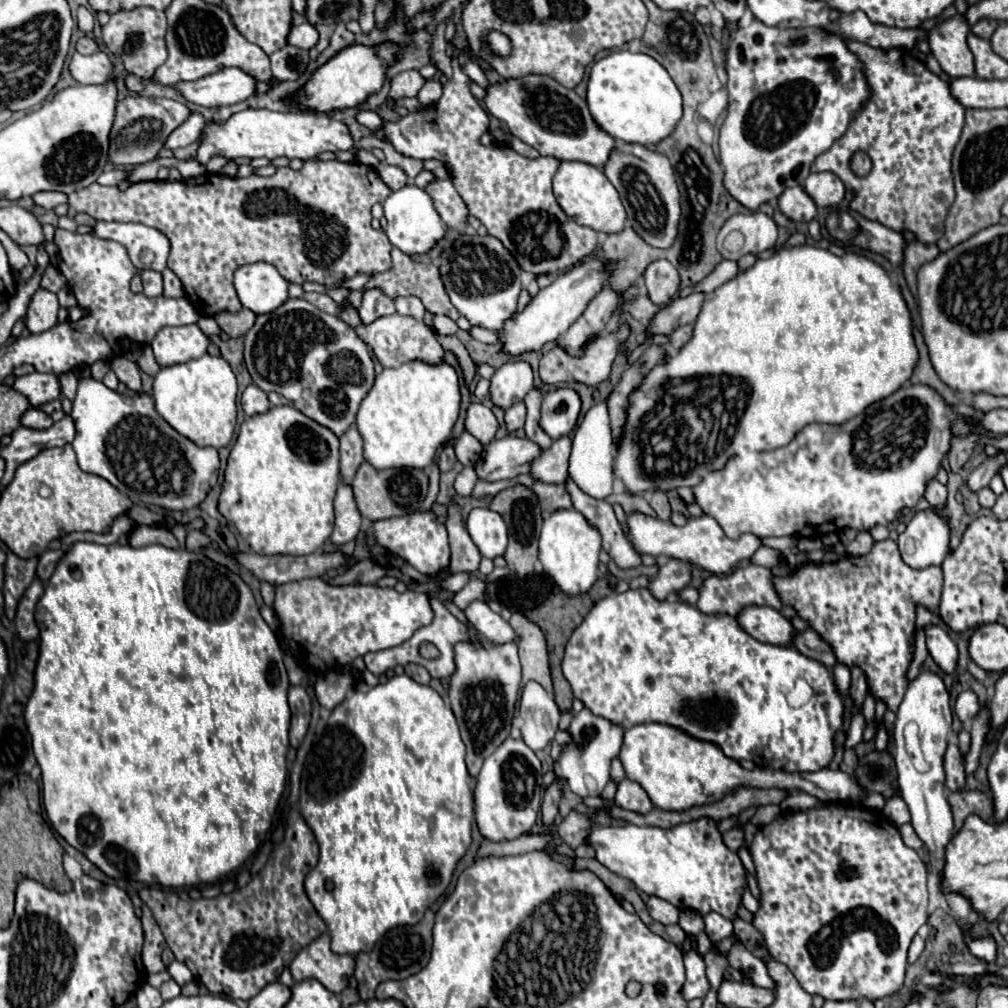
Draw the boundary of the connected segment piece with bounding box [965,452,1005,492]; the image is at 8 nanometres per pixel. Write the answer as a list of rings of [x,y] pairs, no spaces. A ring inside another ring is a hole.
[[[999,452],[997,456],[987,458],[981,466],[977,466],[975,470],[969,472],[965,484],[969,486],[971,492],[979,492],[983,486],[989,484],[989,480],[999,472],[999,468],[1001,468],[1003,464],[1005,464],[1005,454],[1003,454],[1003,452]]]

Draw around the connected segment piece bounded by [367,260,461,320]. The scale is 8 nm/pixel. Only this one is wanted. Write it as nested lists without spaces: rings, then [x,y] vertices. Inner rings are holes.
[[[407,262],[407,276],[371,276],[367,288],[379,288],[389,298],[417,296],[431,314],[443,314],[457,320],[461,314],[449,300],[445,286],[441,284],[439,266],[423,262]]]

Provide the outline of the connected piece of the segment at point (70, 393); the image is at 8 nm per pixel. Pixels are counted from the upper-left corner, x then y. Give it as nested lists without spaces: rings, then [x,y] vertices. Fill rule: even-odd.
[[[67,372],[67,374],[61,374],[59,376],[59,382],[61,382],[61,394],[69,400],[75,398],[75,392],[77,392],[77,376],[75,372]]]

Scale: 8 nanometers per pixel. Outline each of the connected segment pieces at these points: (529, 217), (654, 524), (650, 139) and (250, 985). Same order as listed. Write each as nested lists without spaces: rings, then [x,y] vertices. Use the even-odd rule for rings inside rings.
[[[455,60],[453,62],[453,78],[445,84],[441,100],[435,106],[427,108],[425,114],[411,112],[405,118],[401,118],[399,122],[385,122],[383,134],[385,134],[385,140],[389,144],[393,144],[397,152],[401,152],[405,156],[419,158],[419,160],[437,158],[443,164],[447,164],[447,168],[451,170],[451,180],[455,184],[459,196],[467,204],[469,214],[475,216],[477,220],[481,220],[481,224],[487,228],[487,232],[491,236],[501,240],[501,244],[511,252],[511,256],[517,260],[521,270],[531,272],[535,276],[557,274],[557,272],[577,264],[581,258],[589,256],[591,252],[595,252],[595,248],[599,246],[597,232],[587,226],[579,226],[575,220],[571,220],[553,196],[551,180],[561,162],[551,156],[545,156],[545,158],[539,156],[535,160],[529,160],[529,158],[519,156],[511,146],[483,146],[479,142],[479,138],[483,132],[487,132],[487,128],[489,128],[489,116],[481,108],[481,104],[471,96],[469,78],[459,68],[459,62]]]
[[[631,512],[627,516],[629,524],[629,540],[635,546],[637,552],[649,554],[649,556],[671,556],[679,560],[689,560],[695,566],[705,568],[711,574],[727,574],[731,568],[741,562],[749,560],[755,550],[761,546],[761,538],[755,534],[743,534],[739,540],[731,540],[725,536],[723,528],[717,524],[715,518],[711,516],[701,516],[701,518],[689,518],[685,526],[673,526],[671,522],[663,522],[659,518],[649,518],[639,512]]]
[[[619,50],[595,62],[589,86],[587,104],[595,122],[615,140],[651,146],[667,138],[683,116],[681,92],[669,72],[649,54]]]
[[[291,810],[287,826],[285,826],[285,838],[281,844],[275,846],[275,850],[269,856],[269,862],[265,868],[241,890],[223,894],[217,898],[201,898],[201,900],[181,900],[173,890],[165,888],[143,888],[139,892],[141,900],[151,908],[165,940],[171,952],[179,962],[183,962],[191,972],[195,982],[201,982],[207,986],[209,992],[227,996],[229,1000],[251,1000],[257,996],[267,984],[275,982],[279,974],[291,964],[291,960],[313,940],[317,940],[323,932],[327,932],[327,924],[317,914],[313,904],[309,902],[303,880],[309,874],[311,868],[315,868],[319,860],[319,844],[299,814],[299,810]]]

